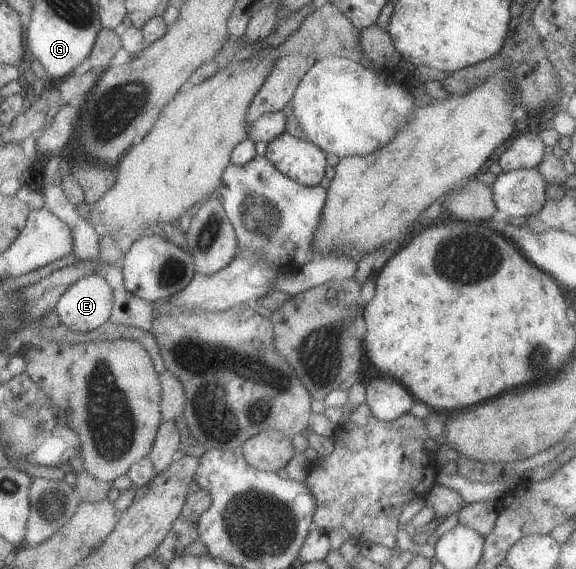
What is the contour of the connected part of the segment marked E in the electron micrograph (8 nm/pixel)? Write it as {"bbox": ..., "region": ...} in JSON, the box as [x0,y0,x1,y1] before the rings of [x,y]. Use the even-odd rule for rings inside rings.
{"bbox":[57,274,115,332],"region":[[[90,274],[74,282],[60,298],[57,313],[72,331],[90,332],[111,321],[115,292],[106,278]]]}

